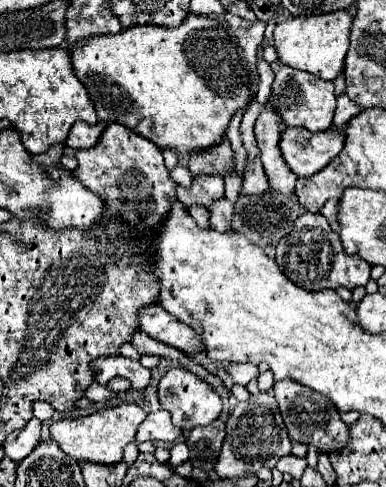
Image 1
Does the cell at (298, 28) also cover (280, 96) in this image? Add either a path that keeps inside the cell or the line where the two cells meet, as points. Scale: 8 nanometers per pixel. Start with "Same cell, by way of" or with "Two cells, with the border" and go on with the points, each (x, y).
Two cells, with the border (276, 58), (283, 64), (291, 66), (291, 68), (304, 70), (309, 72), (309, 74), (314, 74), (323, 80), (333, 83)

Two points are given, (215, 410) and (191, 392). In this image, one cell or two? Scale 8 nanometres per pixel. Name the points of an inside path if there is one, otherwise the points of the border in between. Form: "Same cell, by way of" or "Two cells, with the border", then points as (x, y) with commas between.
Same cell, by way of (202, 403)

